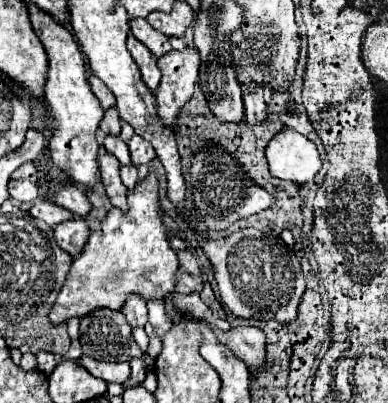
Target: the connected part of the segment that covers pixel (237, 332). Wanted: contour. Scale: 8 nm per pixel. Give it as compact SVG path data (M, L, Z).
M213 326L213 332L217 340L233 350L233 354L247 364L247 368L253 372L261 370L265 364L265 332L257 326L237 326L227 332L221 332Z

